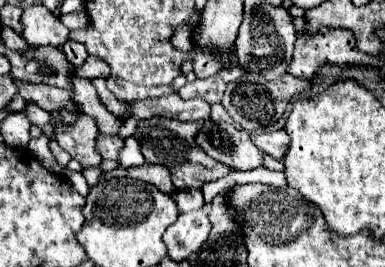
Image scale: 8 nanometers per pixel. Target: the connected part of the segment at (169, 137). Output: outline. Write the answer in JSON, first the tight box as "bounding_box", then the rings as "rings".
{"bounding_box":[135,116,233,190],"rings":[[[157,116],[157,118],[149,118],[149,120],[139,120],[137,130],[135,130],[135,138],[137,138],[139,146],[141,146],[141,154],[145,156],[145,160],[149,164],[167,166],[171,170],[171,174],[173,174],[177,190],[199,188],[205,182],[219,180],[219,178],[227,176],[229,172],[233,172],[229,166],[213,160],[205,152],[197,150],[197,146],[193,146],[193,136],[195,136],[197,128],[201,128],[201,124],[169,120],[169,118],[159,118]]]}

